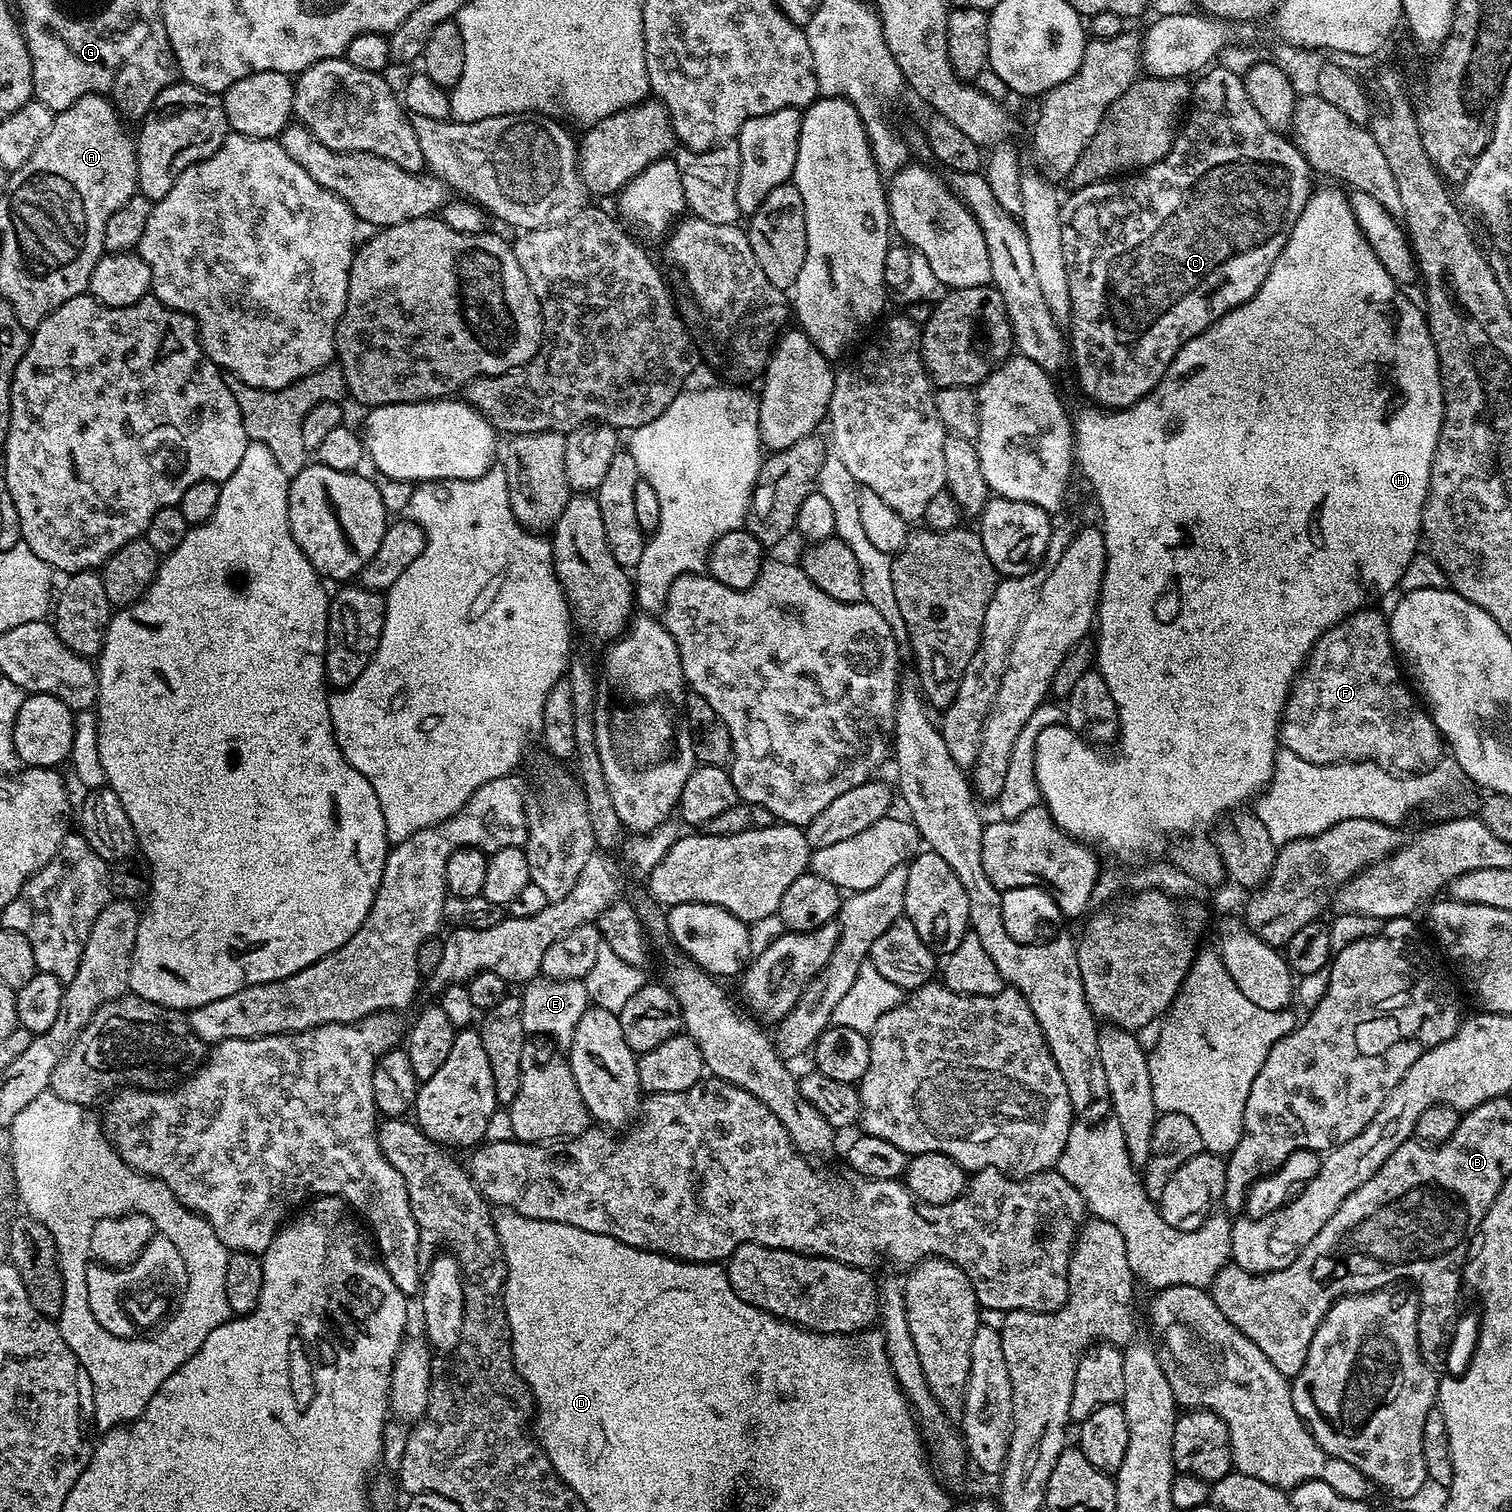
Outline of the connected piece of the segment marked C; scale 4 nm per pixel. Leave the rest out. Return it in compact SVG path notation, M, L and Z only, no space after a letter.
M1212 66L1195 81L1190 97L1190 107L1186 119L1179 129L1176 141L1172 143L1172 151L1157 164L1125 175L1123 178L1109 178L1091 184L1085 188L1069 191L1063 197L1060 206L1062 222L1062 246L1066 254L1066 278L1070 278L1070 306L1072 319L1070 329L1070 356L1076 359L1076 376L1080 379L1080 388L1089 396L1093 405L1105 410L1119 410L1136 404L1146 394L1158 386L1158 382L1166 374L1170 362L1178 354L1178 350L1190 338L1205 332L1216 317L1225 316L1230 310L1242 306L1266 282L1278 254L1286 246L1308 197L1314 191L1313 173L1310 171L1306 158L1297 150L1287 135L1275 132L1266 126L1262 114L1254 110L1254 102L1246 94L1246 86L1241 73L1231 72L1219 66Z

